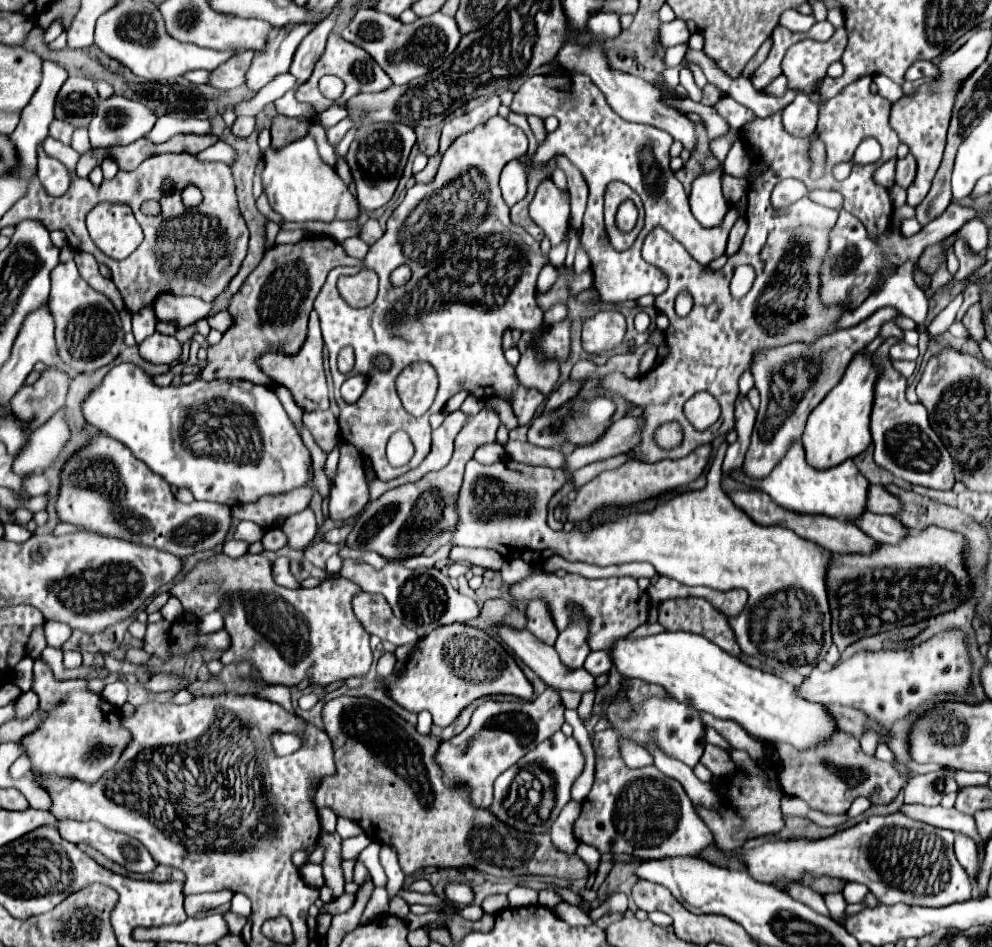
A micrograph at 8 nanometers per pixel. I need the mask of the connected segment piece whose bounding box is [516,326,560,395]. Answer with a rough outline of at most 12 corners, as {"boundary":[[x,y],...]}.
{"boundary":[[546,326],[522,334],[516,376],[550,395],[560,378],[556,362],[536,362],[534,342]]}

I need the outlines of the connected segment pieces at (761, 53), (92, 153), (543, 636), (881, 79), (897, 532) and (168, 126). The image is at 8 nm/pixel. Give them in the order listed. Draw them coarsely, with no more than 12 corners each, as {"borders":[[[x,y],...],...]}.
{"borders":[[[766,40],[752,60],[744,66],[744,78],[754,72],[770,50],[770,40]],[[92,148],[82,154],[76,170],[80,178],[88,178],[96,166],[108,158],[110,148]],[[538,600],[526,608],[530,632],[554,644],[558,630]],[[876,76],[878,94],[896,102],[904,96],[902,88],[886,76]],[[866,512],[856,526],[882,544],[898,544],[908,528],[894,516]],[[158,116],[146,134],[150,142],[166,142],[178,132],[208,134],[210,120]]]}

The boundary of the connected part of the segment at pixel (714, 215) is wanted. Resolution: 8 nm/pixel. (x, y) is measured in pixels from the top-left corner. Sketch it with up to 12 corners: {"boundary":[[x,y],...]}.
{"boundary":[[724,168],[692,182],[690,208],[696,220],[714,228],[730,204],[720,176]]}

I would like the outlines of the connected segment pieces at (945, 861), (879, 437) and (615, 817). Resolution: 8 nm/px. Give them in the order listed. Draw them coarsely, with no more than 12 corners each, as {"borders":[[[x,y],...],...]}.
{"borders":[[[900,812],[734,850],[760,882],[810,872],[882,904],[972,898],[954,832]],[[886,338],[874,352],[876,464],[910,484],[954,486],[922,404],[906,400]],[[594,734],[596,780],[574,836],[600,854],[714,846],[684,788]]]}

